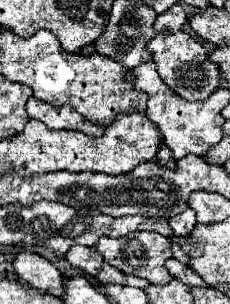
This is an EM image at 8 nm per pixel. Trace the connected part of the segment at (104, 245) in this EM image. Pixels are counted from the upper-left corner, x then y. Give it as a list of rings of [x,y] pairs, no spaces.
[[[133,232],[133,234],[127,234],[125,238],[99,238],[95,248],[105,258],[105,262],[115,266],[123,274],[133,274],[133,276],[145,278],[157,286],[171,282],[171,276],[165,270],[165,260],[171,258],[171,242],[169,242],[169,238],[165,238],[161,234]]]

